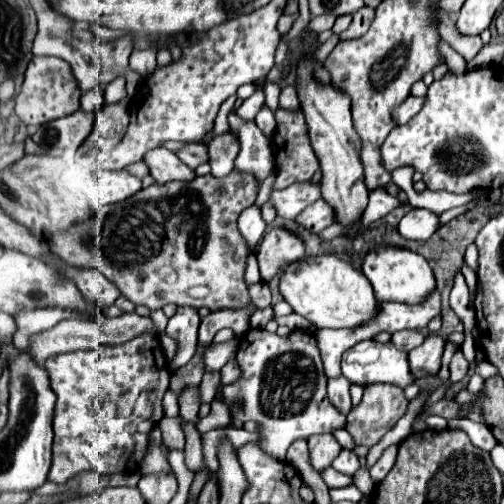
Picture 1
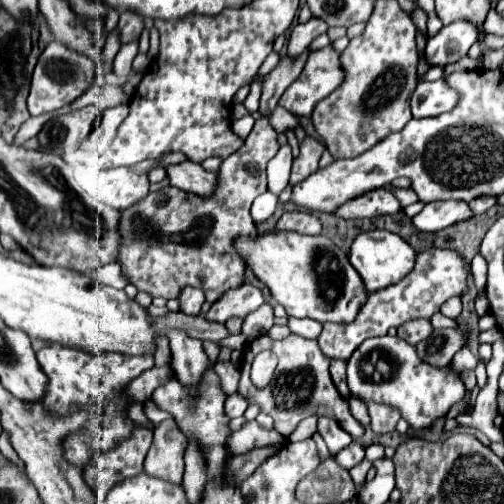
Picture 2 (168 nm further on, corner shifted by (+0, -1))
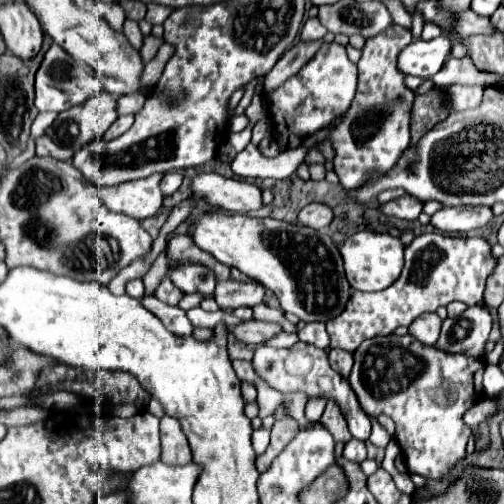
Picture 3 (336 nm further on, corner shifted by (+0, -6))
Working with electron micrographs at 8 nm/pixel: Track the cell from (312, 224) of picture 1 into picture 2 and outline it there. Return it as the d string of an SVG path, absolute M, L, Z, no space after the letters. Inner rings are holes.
M380 188L368 194L362 194L356 200L346 202L334 214L344 220L350 220L350 218L372 218L372 216L382 216L382 214L396 214L400 210L402 206L398 198L390 190Z

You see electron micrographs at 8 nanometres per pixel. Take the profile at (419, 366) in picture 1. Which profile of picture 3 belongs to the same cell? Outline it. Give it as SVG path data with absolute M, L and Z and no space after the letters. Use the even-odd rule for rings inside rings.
M468 307L460 317L446 319L436 349L448 353L464 353L472 357L484 357L484 343L492 329L492 315L486 307Z

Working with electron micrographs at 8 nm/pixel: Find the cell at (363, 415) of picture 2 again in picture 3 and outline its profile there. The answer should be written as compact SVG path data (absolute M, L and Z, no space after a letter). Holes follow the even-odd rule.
M370 415L370 421L372 421L372 435L370 435L370 441L372 441L374 445L378 445L378 447L386 447L392 437L384 431L384 427L380 427L380 423L378 423L378 419L376 419L374 415Z

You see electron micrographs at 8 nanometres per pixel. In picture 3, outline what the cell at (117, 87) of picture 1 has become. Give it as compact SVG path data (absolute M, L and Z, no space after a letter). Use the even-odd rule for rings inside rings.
M126 21L126 23L124 23L124 35L126 35L126 39L132 43L132 47L134 47L136 51L142 47L142 39L144 39L144 35L140 33L138 23L134 23L134 21Z

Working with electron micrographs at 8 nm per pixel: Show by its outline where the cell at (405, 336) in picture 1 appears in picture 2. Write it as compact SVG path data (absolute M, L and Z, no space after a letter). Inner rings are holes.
M416 318L410 322L404 322L404 326L398 328L398 336L404 338L408 344L418 344L424 338L428 338L432 334L432 324L426 318Z

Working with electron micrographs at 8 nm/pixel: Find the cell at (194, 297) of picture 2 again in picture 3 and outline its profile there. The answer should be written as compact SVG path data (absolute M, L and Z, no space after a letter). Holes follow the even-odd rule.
M182 263L180 267L172 267L170 279L186 295L200 293L204 297L212 297L216 285L212 271L196 263Z

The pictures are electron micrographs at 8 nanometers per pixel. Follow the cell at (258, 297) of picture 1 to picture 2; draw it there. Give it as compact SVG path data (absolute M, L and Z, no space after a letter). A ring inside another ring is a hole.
M242 284L242 286L234 288L234 290L228 290L226 294L222 294L212 304L206 318L210 322L226 322L232 316L246 318L248 312L260 308L262 304L264 304L264 298L262 298L260 288L256 288L252 284Z

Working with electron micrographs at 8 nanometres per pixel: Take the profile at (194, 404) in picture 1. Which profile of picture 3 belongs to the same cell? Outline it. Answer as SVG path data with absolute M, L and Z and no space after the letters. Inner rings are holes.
M144 295L140 301L142 301L142 305L144 305L150 313L154 313L154 315L164 323L164 327L168 327L168 331L172 331L174 335L184 335L184 337L192 335L194 327L192 327L192 323L188 321L188 317L186 317L186 313L184 313L182 309L172 307L172 305L166 305L166 303L158 301L154 295L150 295L150 297Z

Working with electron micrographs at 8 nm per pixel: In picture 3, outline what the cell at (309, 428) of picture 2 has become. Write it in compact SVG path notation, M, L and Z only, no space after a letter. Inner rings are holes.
M322 397L320 399L310 399L308 405L306 405L306 419L308 421L318 421L324 407L326 407L326 399L322 399Z

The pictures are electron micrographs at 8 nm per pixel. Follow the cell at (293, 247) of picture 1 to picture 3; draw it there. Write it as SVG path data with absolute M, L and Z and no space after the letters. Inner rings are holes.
M310 203L298 213L298 223L312 227L312 229L322 229L332 221L332 209L320 203Z

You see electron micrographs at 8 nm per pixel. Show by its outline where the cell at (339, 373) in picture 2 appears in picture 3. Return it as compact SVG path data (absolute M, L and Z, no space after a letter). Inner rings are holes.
M336 349L336 351L328 351L328 357L330 357L330 367L334 371L338 371L340 375L344 375L344 379L348 379L350 369L352 369L352 363L354 363L352 361L352 353Z

